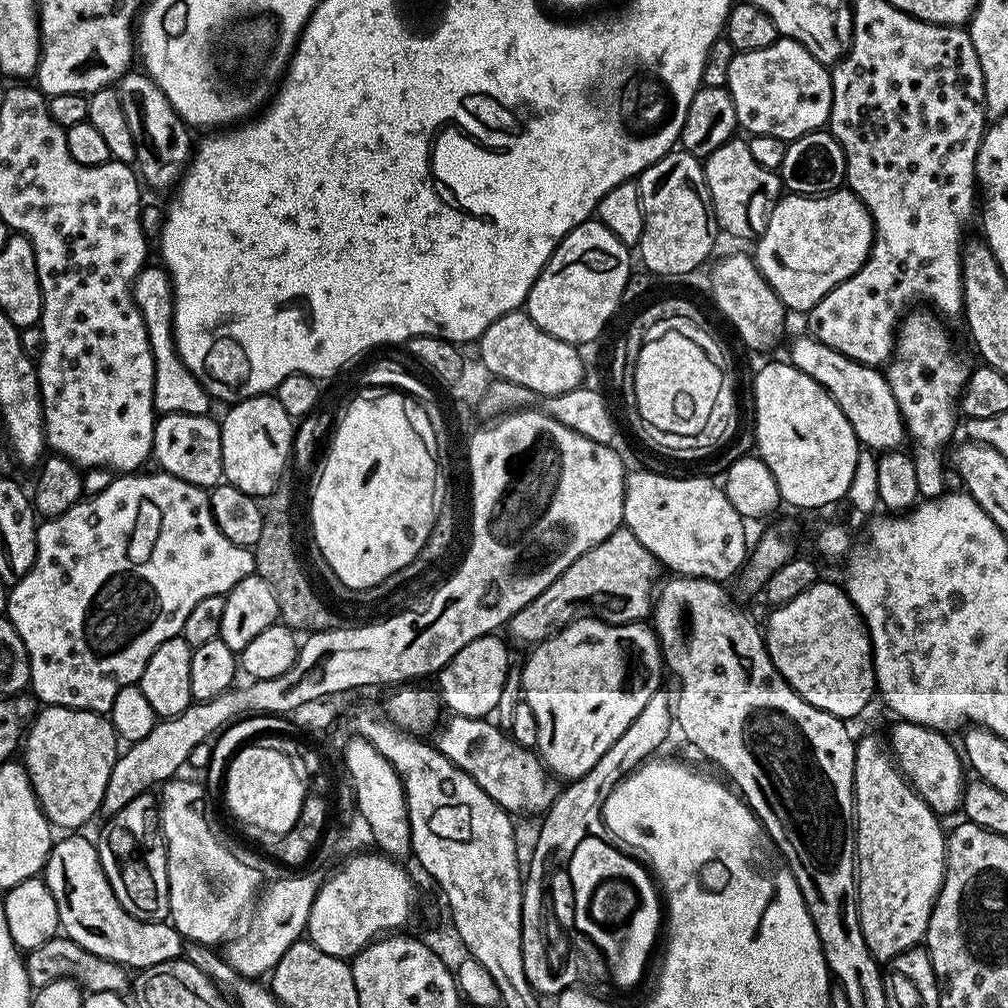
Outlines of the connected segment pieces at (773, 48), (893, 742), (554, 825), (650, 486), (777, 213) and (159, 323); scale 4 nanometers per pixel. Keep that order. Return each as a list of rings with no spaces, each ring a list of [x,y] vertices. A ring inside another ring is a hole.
[[[775,40],[766,50],[737,52],[730,62],[726,85],[734,98],[736,123],[745,133],[770,134],[785,142],[807,132],[821,131],[832,109],[832,73],[796,40]]]
[[[895,721],[896,723],[888,737],[890,754],[901,773],[909,780],[909,784],[927,802],[936,815],[946,816],[956,813],[963,805],[964,762],[959,749],[945,737],[943,731],[924,727],[918,723]]]
[[[567,783],[556,795],[556,800],[543,815],[543,820],[536,844],[526,866],[526,875],[523,881],[524,892],[522,902],[522,958],[524,969],[529,980],[533,981],[537,989],[555,993],[556,980],[552,977],[552,964],[548,961],[548,944],[544,941],[544,884],[552,867],[567,863],[568,857],[578,847],[580,838],[584,834],[594,832],[604,840],[611,839],[611,832],[603,822],[603,809],[606,798],[612,792],[600,792],[600,796],[584,796],[588,788],[580,788],[580,800],[576,800],[576,792],[572,792],[572,783]]]
[[[656,472],[627,473],[624,482],[623,527],[631,530],[634,538],[638,538],[638,542],[642,542],[642,546],[646,546],[646,550],[650,550],[650,554],[654,554],[654,558],[677,577],[693,576],[699,580],[728,582],[733,575],[733,579],[749,559],[750,540],[748,544],[748,536],[744,533],[744,517],[734,510],[734,506],[730,506],[730,498],[726,498],[723,487],[707,476],[679,480]]]
[[[850,190],[826,192],[822,196],[802,196],[784,194],[772,207],[764,231],[755,241],[754,259],[756,269],[766,278],[766,282],[778,294],[785,309],[792,308],[800,314],[806,314],[822,297],[830,294],[841,282],[850,279],[866,262],[872,251],[872,216],[866,206]]]
[[[145,266],[132,283],[132,297],[146,322],[146,334],[150,338],[150,350],[154,358],[154,398],[152,407],[157,413],[169,416],[175,412],[182,414],[209,415],[208,407],[214,404],[208,391],[200,385],[198,378],[186,370],[176,349],[176,338],[172,327],[172,279],[163,266]]]

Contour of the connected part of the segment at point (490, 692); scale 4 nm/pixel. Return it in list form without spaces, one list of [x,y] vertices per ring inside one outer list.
[[[489,634],[474,638],[474,642],[462,646],[447,666],[440,669],[438,695],[449,713],[470,718],[488,718],[495,713],[498,698],[502,698],[502,686],[510,671],[508,648],[498,637]]]

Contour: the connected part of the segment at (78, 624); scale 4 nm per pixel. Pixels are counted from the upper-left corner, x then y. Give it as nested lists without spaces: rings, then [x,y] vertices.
[[[147,472],[117,475],[112,478],[116,480],[110,481],[101,492],[82,498],[77,504],[70,506],[66,514],[44,520],[37,527],[34,566],[30,566],[30,570],[17,584],[11,585],[6,615],[14,630],[18,630],[18,638],[22,638],[26,646],[30,662],[30,692],[41,700],[41,705],[57,704],[63,708],[81,708],[87,712],[108,714],[118,692],[123,687],[130,687],[139,681],[142,670],[146,670],[146,662],[150,662],[150,654],[154,654],[154,650],[158,650],[162,642],[180,635],[190,610],[194,610],[194,606],[198,606],[202,598],[225,597],[234,586],[238,586],[238,582],[242,582],[242,578],[251,576],[256,571],[253,549],[230,542],[230,538],[226,538],[226,534],[218,530],[205,489],[190,482],[182,482],[182,478],[174,478],[169,472]]]

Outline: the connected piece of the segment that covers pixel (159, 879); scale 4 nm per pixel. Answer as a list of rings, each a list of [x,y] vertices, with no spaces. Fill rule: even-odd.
[[[144,793],[134,798],[134,801],[124,807],[115,816],[107,819],[105,826],[96,838],[99,850],[99,860],[102,862],[103,872],[108,875],[110,886],[114,890],[114,898],[134,918],[139,920],[163,920],[169,919],[168,911],[168,855],[165,853],[163,839],[150,840],[150,834],[159,827],[158,804],[151,793]]]

